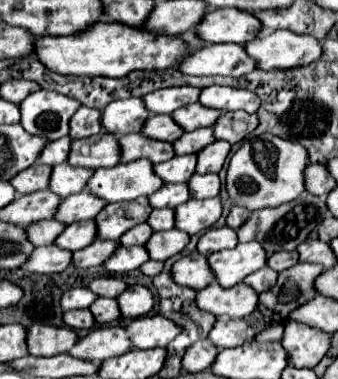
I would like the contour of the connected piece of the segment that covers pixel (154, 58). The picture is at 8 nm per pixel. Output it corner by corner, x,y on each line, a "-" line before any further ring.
96,22
92,30
84,30
84,34
68,34
68,38
36,38
32,50
32,56
56,74
110,78
122,78
132,70
164,70
168,66
178,66
186,54
186,44
174,36
156,36
120,22

